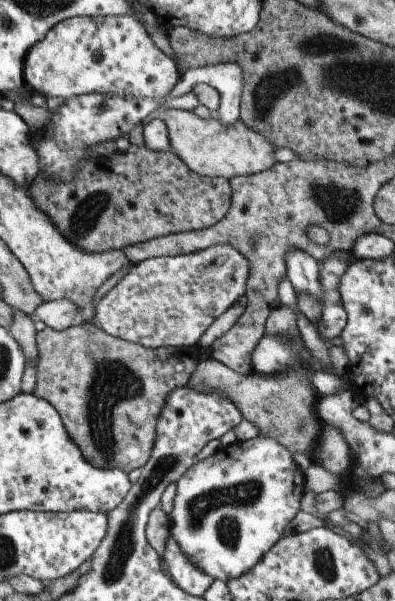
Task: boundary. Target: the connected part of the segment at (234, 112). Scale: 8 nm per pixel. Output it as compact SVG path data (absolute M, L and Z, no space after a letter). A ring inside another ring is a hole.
M221 62L181 72L177 83L166 95L166 99L178 98L187 93L189 87L207 83L219 94L219 105L215 115L224 126L231 125L239 115L240 95L242 94L242 69L237 62Z

